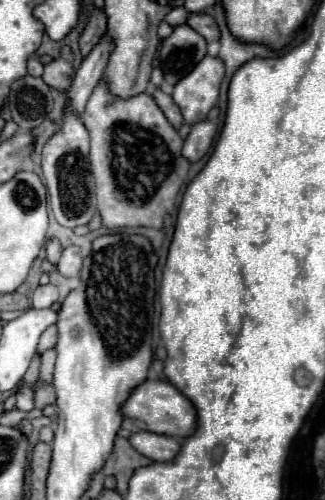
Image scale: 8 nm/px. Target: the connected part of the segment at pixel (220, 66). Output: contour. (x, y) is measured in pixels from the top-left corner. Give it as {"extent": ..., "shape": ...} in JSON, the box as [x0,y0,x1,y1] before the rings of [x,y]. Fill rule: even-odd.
{"extent":[172,55,224,123],"shape":[[[206,55],[198,67],[176,83],[172,99],[182,111],[186,123],[204,121],[208,111],[218,103],[220,83],[224,79],[224,63],[218,57]]]}

